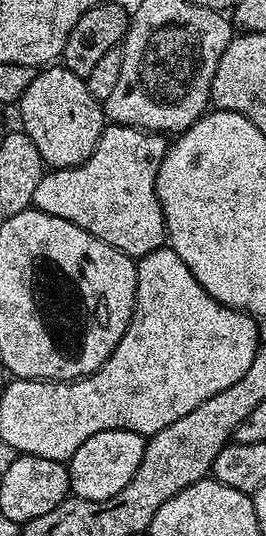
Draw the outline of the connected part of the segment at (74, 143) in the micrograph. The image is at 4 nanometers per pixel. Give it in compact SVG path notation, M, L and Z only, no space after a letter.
M46 66L28 82L28 90L16 103L18 116L22 119L21 131L26 133L32 142L36 142L36 150L40 150L43 165L55 168L71 168L80 166L93 154L102 137L102 131L108 127L108 121L103 105L94 97L92 90L88 90L85 79L65 66Z

